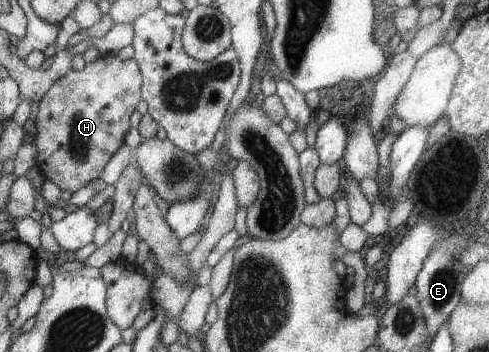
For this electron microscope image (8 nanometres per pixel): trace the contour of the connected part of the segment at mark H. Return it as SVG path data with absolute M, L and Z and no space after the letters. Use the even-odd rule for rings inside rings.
M99 55L93 62L85 63L80 71L66 70L39 101L33 144L36 148L35 167L40 176L50 180L60 191L69 190L71 193L86 186L90 180L98 179L110 156L123 145L129 130L128 118L141 99L141 79L134 60L119 60L115 55Z

